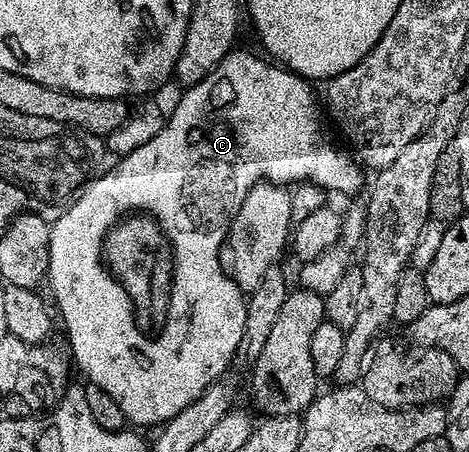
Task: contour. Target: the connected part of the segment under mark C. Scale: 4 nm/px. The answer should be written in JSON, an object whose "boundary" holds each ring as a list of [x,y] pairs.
{"boundary":[[[235,48],[223,56],[222,63],[212,73],[204,76],[204,80],[200,80],[195,86],[189,87],[185,91],[186,95],[173,103],[173,110],[165,119],[165,126],[158,135],[146,144],[140,144],[131,154],[119,157],[115,166],[113,163],[112,168],[89,183],[71,202],[70,207],[60,217],[53,219],[50,227],[48,287],[50,286],[51,292],[54,293],[53,305],[56,307],[57,317],[59,314],[66,325],[66,338],[70,341],[69,353],[72,355],[73,365],[77,369],[79,366],[86,373],[85,381],[89,385],[104,388],[104,392],[108,392],[108,396],[112,396],[112,400],[116,400],[116,405],[124,411],[127,423],[135,427],[157,427],[159,424],[165,424],[169,418],[176,416],[176,412],[195,402],[212,383],[219,381],[225,375],[222,373],[226,369],[231,369],[234,353],[244,332],[246,298],[244,291],[229,278],[226,269],[222,267],[220,251],[226,241],[226,234],[230,231],[230,222],[236,212],[240,212],[240,204],[244,204],[252,187],[263,180],[275,184],[301,184],[311,181],[327,192],[339,190],[342,194],[354,194],[362,186],[363,167],[345,149],[337,150],[322,131],[324,114],[320,109],[319,95],[317,98],[310,87],[313,85],[293,70],[287,70],[281,64],[262,58],[257,58],[241,48]]]}

